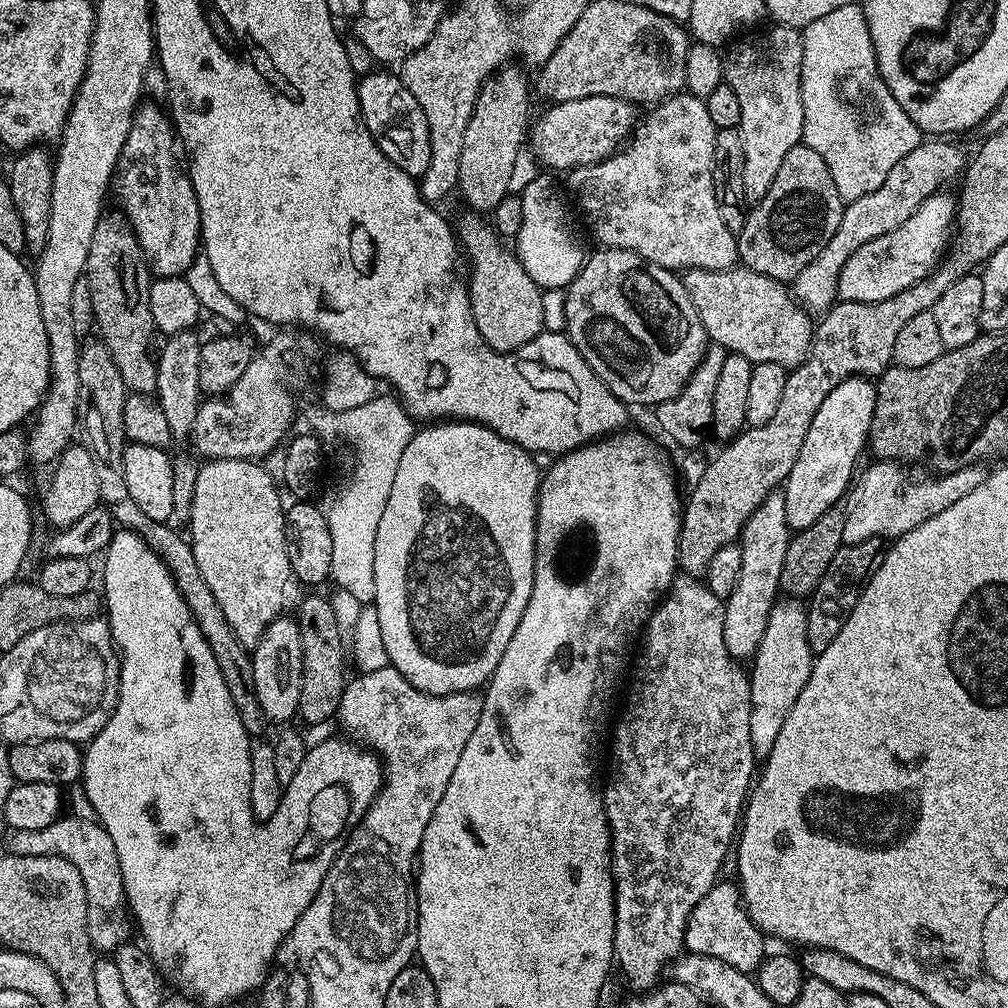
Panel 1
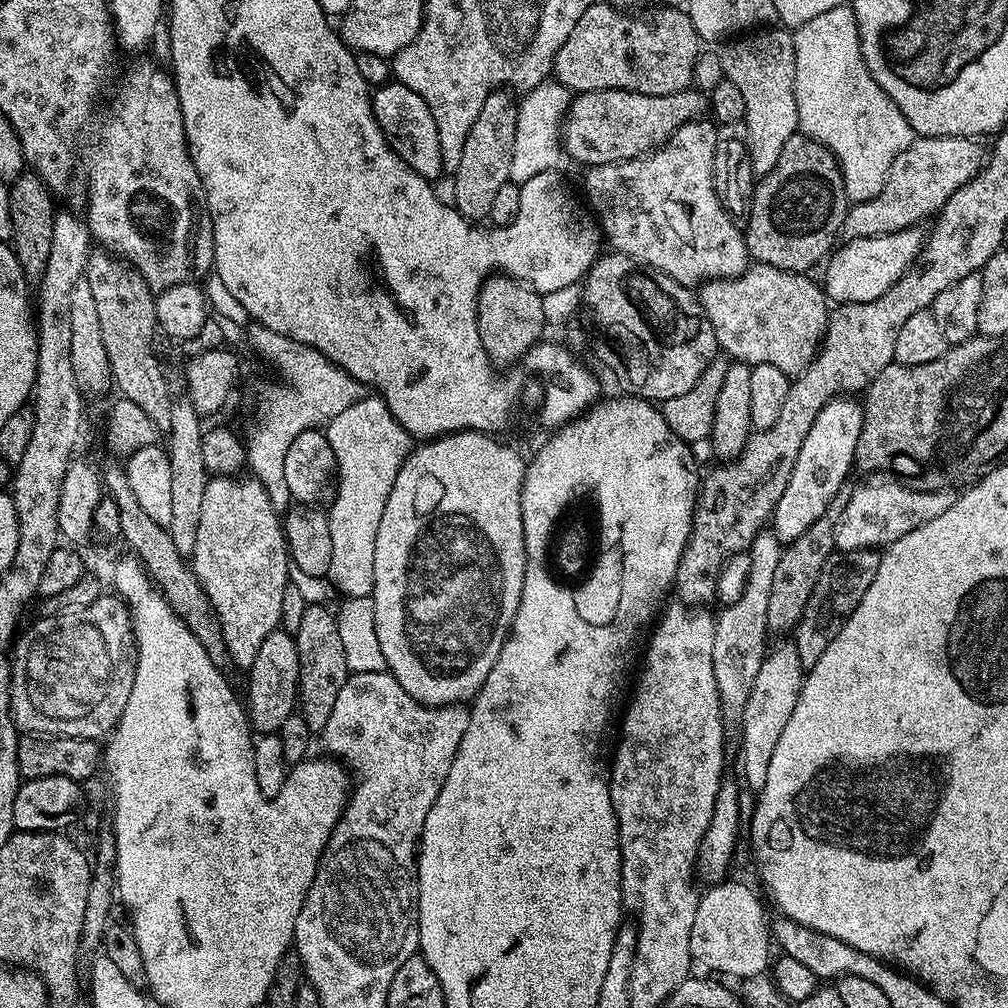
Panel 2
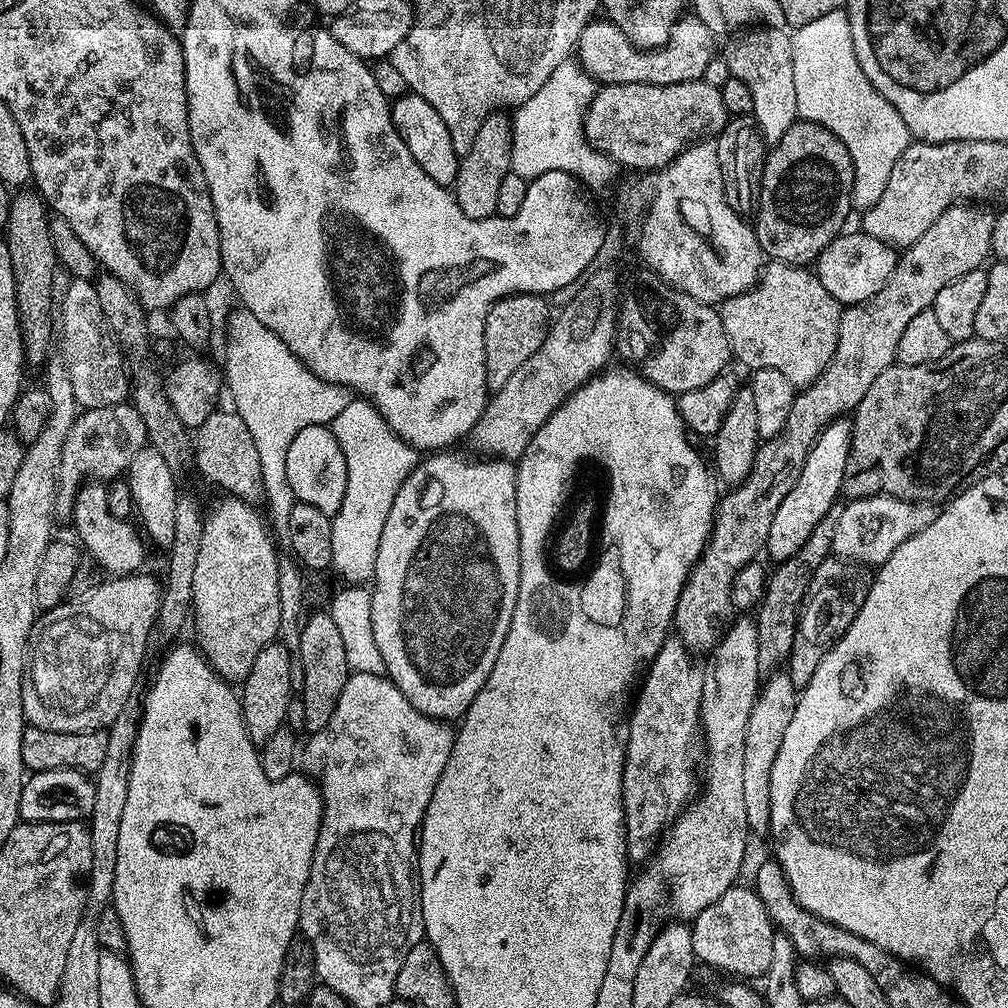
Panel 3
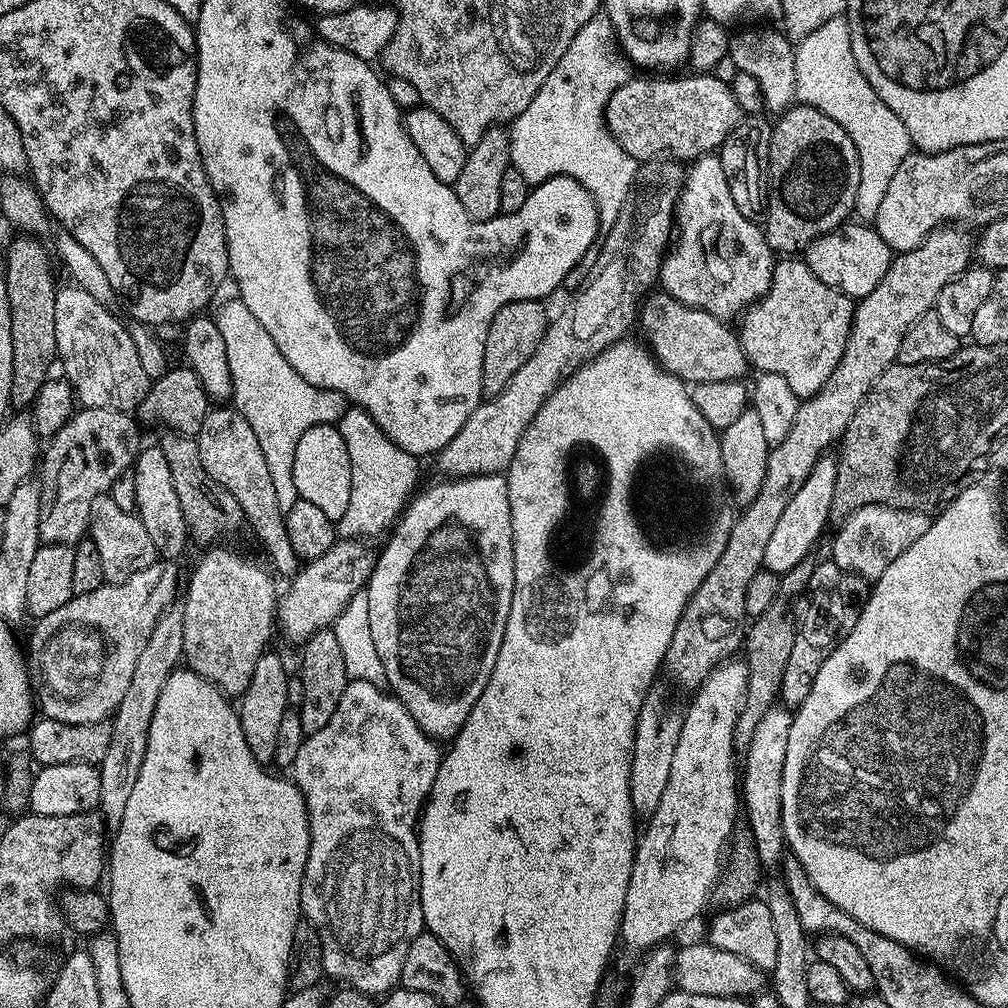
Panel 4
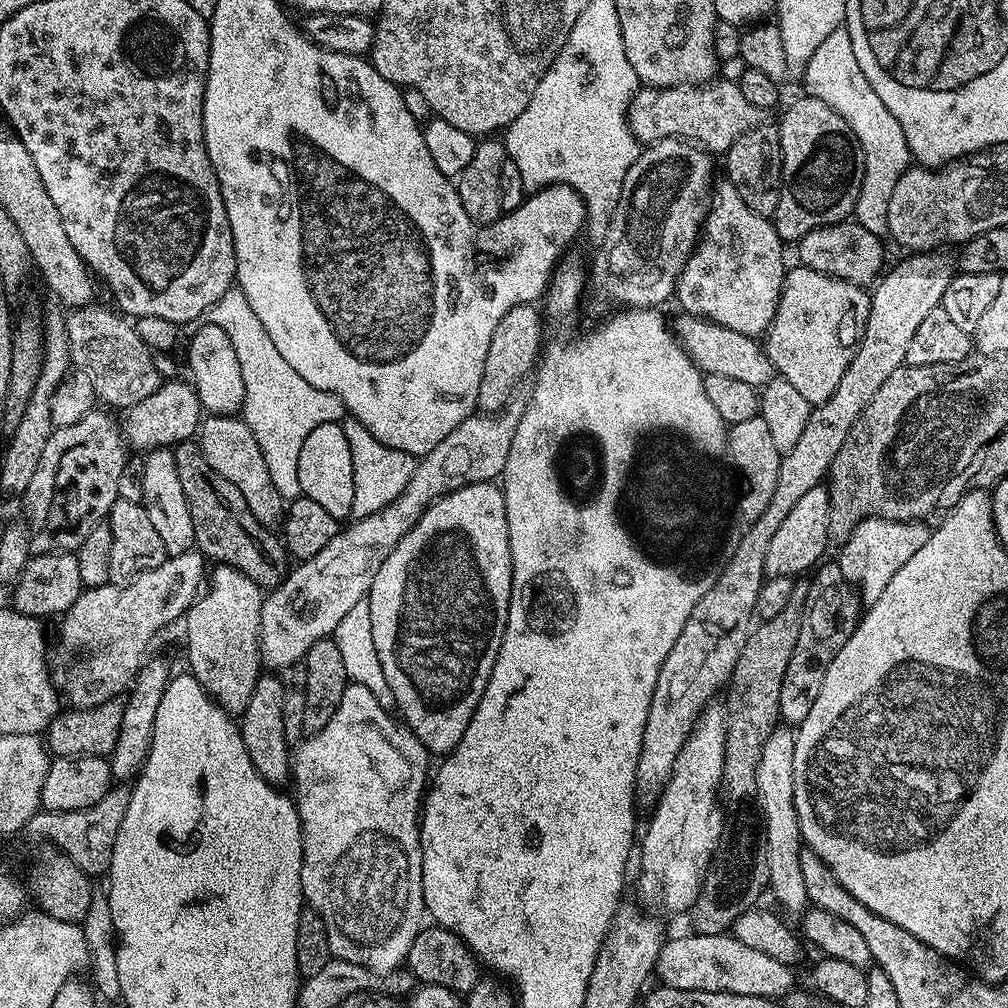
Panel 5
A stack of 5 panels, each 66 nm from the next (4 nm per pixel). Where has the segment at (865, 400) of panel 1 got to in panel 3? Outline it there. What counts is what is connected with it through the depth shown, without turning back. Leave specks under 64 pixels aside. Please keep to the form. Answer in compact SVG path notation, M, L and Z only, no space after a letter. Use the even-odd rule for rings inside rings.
M841 418L832 421L818 434L812 449L806 454L806 462L802 466L802 474L798 474L798 482L794 482L794 490L782 498L782 506L774 513L774 522L770 522L770 534L766 545L766 556L772 562L779 562L798 554L806 538L826 518L828 512L833 511L836 495L841 495L844 486L846 458L850 454L852 445L852 421Z

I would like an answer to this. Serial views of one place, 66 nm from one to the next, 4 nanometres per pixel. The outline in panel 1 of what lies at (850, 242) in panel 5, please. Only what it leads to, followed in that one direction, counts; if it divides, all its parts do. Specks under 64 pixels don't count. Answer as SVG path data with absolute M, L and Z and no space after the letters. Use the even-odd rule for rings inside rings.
M944 195L926 198L926 202L922 202L922 206L918 206L898 230L858 246L858 250L846 258L846 266L842 266L838 274L837 297L850 302L882 302L931 276L949 247L956 218L957 197Z

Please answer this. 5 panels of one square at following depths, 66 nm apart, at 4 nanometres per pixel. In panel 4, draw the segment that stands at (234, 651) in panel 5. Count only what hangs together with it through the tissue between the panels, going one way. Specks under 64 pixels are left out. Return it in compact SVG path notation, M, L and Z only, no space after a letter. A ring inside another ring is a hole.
M212 546L205 551L209 552L197 562L188 580L188 593L182 601L182 646L184 660L191 671L209 680L225 696L236 698L250 686L250 678L254 678L254 665L269 647L272 624L274 628L278 620L278 588L276 592L277 581L267 567L259 568L254 561L247 560L242 553L232 548L216 547L220 546Z

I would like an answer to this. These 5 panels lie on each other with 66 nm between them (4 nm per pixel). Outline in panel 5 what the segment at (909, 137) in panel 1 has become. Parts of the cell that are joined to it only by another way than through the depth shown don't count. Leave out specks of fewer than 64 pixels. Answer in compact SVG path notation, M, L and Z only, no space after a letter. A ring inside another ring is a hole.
M841 26L826 34L804 65L802 75L803 91L837 112L856 137L864 161L864 177L854 209L855 223L877 234L887 233L890 194L894 194L900 175L910 167L910 153L906 134L902 134L902 126L898 126L898 118L886 110L882 98L874 94L874 86L866 82L866 74L862 74L862 66L858 66L858 58L854 58L854 46L847 27Z

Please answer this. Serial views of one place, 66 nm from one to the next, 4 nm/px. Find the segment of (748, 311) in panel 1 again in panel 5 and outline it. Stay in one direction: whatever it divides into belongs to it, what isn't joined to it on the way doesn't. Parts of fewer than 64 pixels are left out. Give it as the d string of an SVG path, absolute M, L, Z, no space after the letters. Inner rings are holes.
M803 266L789 267L772 323L762 336L762 347L779 379L790 382L808 405L826 402L838 386L860 338L862 321L868 315L869 293L845 280Z

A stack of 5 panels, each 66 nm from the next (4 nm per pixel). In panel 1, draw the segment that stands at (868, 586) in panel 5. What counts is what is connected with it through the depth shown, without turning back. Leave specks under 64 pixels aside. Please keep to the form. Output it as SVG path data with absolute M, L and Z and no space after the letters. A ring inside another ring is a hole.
M872 462L864 473L859 473L846 496L847 508L842 526L845 544L866 542L870 538L905 536L914 530L914 526L922 526L926 518L934 518L934 514L942 514L942 510L954 506L954 502L966 498L966 494L976 489L986 475L984 464L971 464L932 476L911 476L904 468L907 467L896 462Z

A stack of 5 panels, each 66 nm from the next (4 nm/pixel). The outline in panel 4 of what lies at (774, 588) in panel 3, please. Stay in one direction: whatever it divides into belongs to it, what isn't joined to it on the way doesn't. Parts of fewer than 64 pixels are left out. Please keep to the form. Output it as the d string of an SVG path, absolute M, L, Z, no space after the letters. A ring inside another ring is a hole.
M815 555L802 558L794 570L783 573L780 576L780 585L770 606L762 610L760 616L751 621L746 635L742 641L742 659L748 665L748 685L746 686L746 702L736 724L736 735L741 741L751 740L754 734L754 726L766 714L766 710L772 708L780 695L782 686L782 674L786 670L786 661L790 658L790 649L794 646L794 638L798 627L797 617L792 617L792 600L805 595L808 591L808 583L814 574L818 560ZM744 652L744 653L743 653Z

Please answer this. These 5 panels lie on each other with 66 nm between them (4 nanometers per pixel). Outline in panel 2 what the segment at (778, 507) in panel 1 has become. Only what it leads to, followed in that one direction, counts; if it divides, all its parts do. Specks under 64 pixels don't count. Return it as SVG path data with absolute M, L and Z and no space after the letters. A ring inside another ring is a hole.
M773 531L759 532L747 551L750 558L750 578L746 578L746 590L742 590L742 598L738 598L738 602L733 604L723 605L719 609L720 616L718 612L715 617L714 678L718 682L720 706L725 713L739 714L744 711L750 690L754 686L754 678L758 678L758 670L770 647L766 613L770 607L770 589L781 551L781 542Z

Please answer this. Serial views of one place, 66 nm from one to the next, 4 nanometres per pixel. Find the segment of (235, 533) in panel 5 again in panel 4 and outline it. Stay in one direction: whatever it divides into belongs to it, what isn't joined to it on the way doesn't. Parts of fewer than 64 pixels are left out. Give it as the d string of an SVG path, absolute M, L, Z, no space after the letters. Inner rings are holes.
M164 430L158 440L158 447L166 457L166 463L170 465L170 479L174 481L174 490L178 493L178 506L182 506L182 514L186 518L188 533L193 541L197 540L198 543L204 544L203 546L211 545L219 541L216 539L223 532L230 532L239 524L241 526L245 523L238 499L230 494L230 490L226 490L224 486L210 478L202 468L199 448L193 437Z

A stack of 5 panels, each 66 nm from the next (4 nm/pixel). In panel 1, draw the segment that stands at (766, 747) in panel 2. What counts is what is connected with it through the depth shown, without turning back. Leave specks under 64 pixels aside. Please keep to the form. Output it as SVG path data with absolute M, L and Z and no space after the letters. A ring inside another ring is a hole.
M780 598L770 610L770 622L762 634L762 642L750 665L750 742L757 761L768 759L770 750L774 750L774 741L782 731L782 722L786 714L794 710L798 694L806 686L812 673L814 654L806 638L807 607L796 598Z

